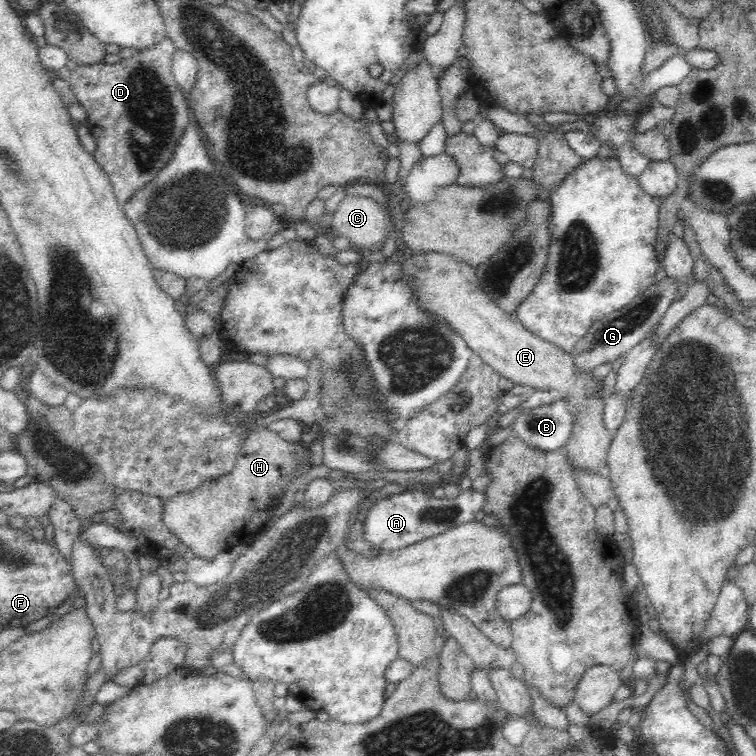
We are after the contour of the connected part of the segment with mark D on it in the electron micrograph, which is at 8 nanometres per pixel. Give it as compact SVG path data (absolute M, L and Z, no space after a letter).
M166 37L150 48L140 49L130 58L122 59L115 64L96 63L77 65L72 68L68 81L77 102L84 106L87 113L86 125L96 141L93 158L108 174L110 183L121 207L131 196L150 182L161 168L168 165L173 153L179 146L182 136L191 121L190 109L187 106L186 94L177 86L171 67L176 45Z

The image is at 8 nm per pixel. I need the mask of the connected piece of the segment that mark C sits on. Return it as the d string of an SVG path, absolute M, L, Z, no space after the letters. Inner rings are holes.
M345 195L332 214L331 232L347 238L365 254L379 248L388 233L388 218L383 205L373 198Z

